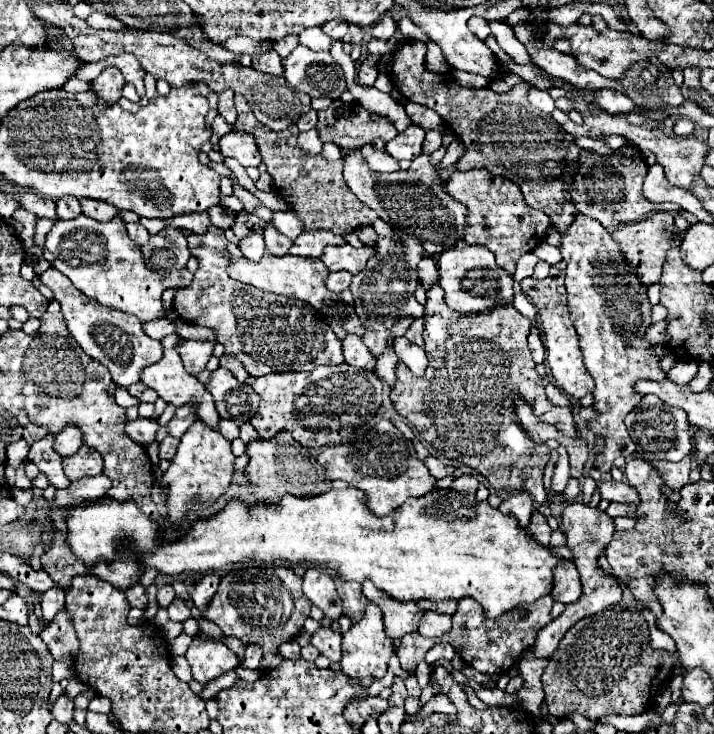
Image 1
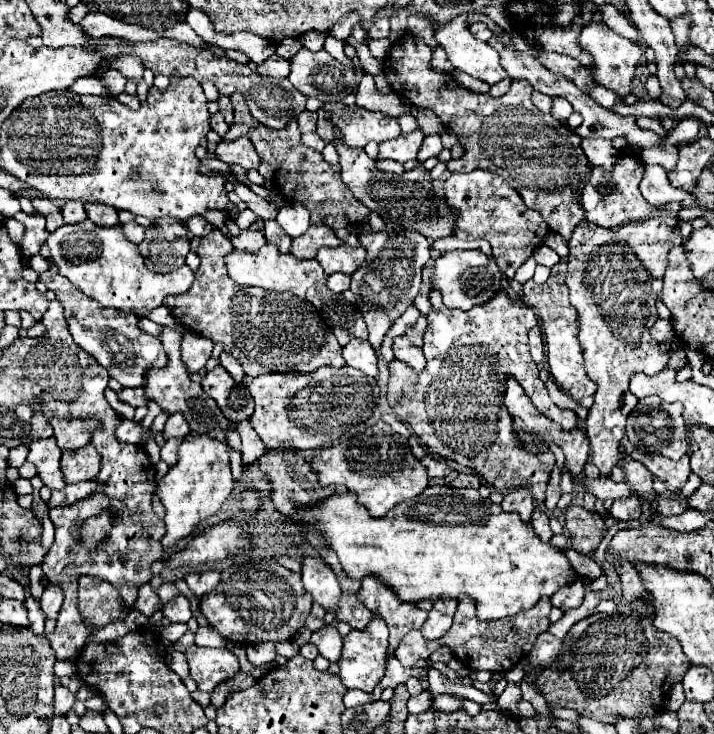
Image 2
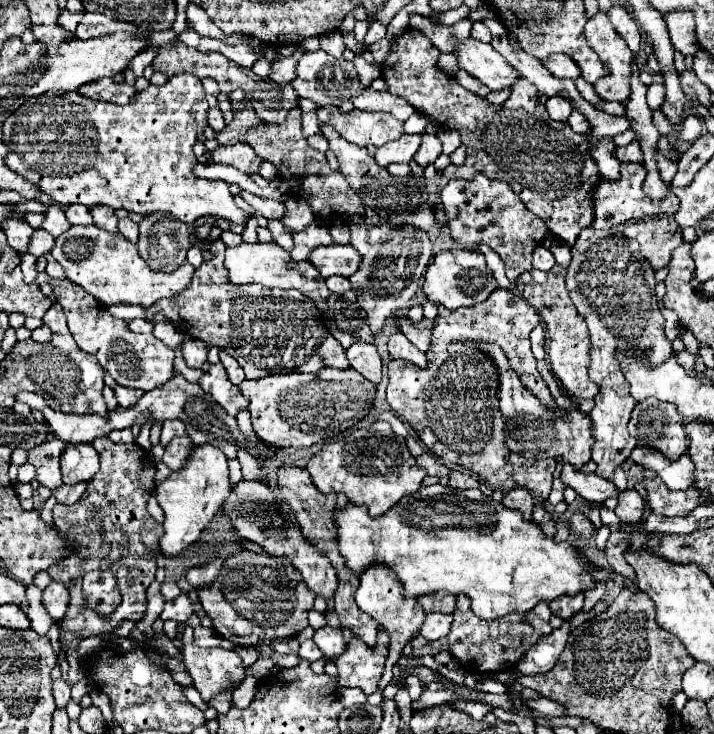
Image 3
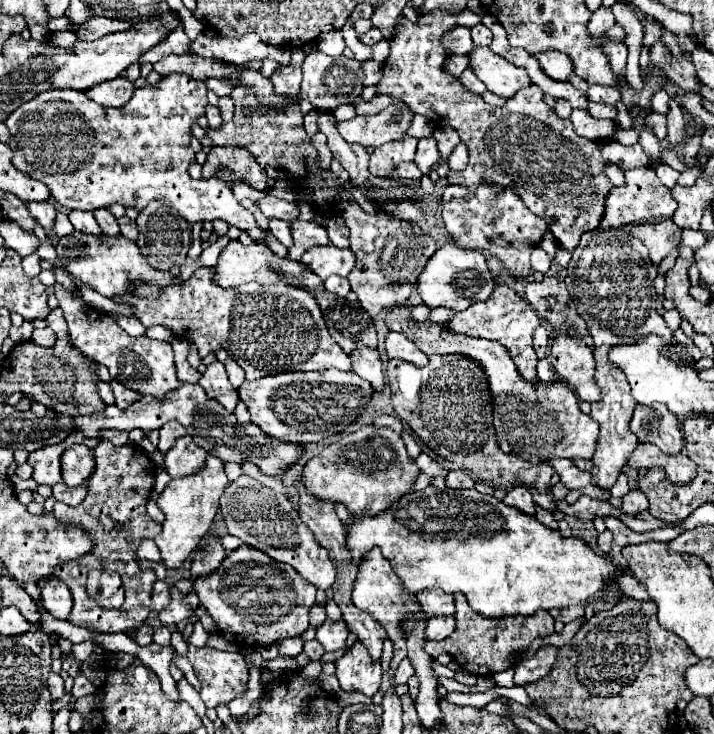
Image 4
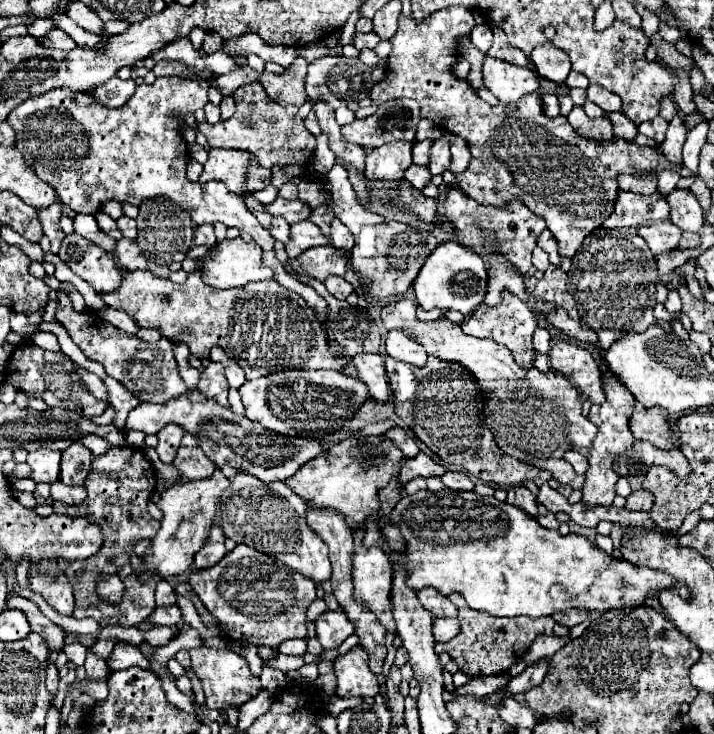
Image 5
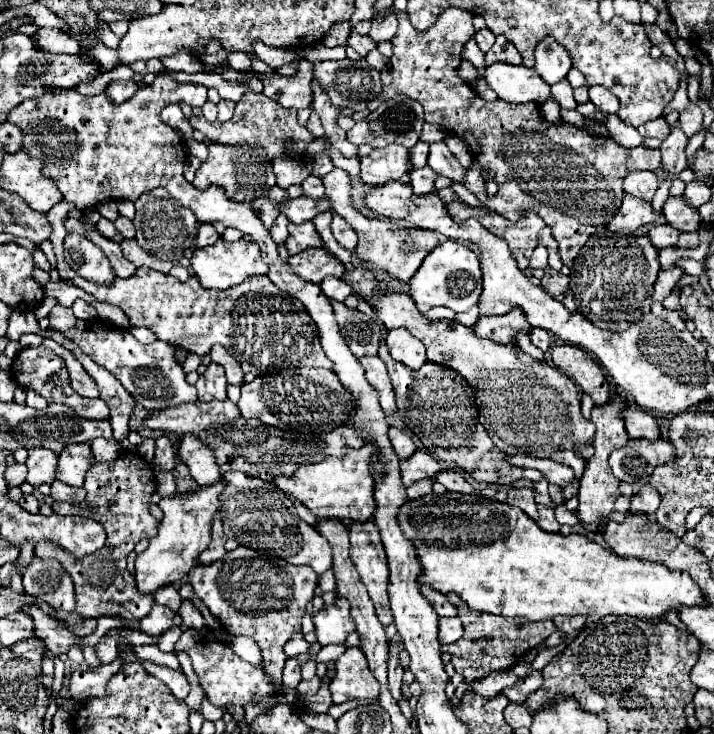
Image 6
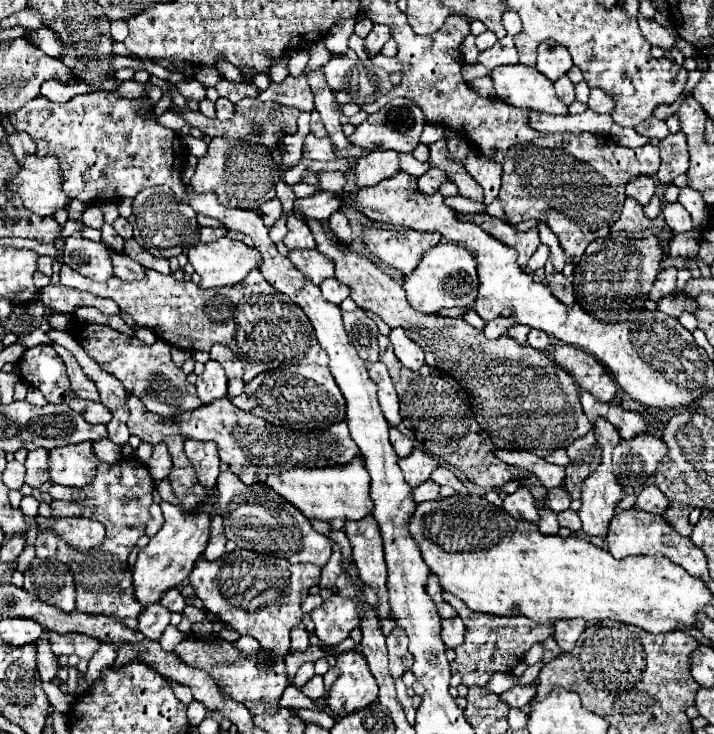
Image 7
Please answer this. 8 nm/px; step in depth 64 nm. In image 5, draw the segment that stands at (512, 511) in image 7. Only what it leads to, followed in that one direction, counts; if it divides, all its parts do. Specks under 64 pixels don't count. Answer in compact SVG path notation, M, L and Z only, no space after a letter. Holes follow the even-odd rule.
M516 486L516 488L510 488L508 490L508 498L506 498L508 504L516 506L516 508L522 508L524 512L528 512L532 518L538 516L538 508L536 508L536 498L534 494L524 488L524 486Z

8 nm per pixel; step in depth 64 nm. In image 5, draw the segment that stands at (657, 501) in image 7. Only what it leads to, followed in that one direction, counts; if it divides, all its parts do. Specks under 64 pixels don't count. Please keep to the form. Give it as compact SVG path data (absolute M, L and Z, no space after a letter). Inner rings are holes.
M638 490L638 492L632 492L632 494L628 496L626 508L628 508L628 510L644 510L644 512L650 512L650 510L652 510L652 504L654 504L652 492L648 492L648 490Z

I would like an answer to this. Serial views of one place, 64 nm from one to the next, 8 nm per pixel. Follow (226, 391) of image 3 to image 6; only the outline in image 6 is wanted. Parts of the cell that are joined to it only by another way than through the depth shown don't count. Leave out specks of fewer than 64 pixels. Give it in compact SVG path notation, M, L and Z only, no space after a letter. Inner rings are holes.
M210 362L206 372L196 382L198 388L198 400L210 402L210 400L224 400L226 398L226 376L224 368L220 364Z

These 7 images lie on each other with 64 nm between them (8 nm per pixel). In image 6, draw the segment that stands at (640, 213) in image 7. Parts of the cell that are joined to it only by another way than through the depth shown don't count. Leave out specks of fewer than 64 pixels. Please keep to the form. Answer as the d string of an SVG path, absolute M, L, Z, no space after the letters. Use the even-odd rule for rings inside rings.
M626 194L618 214L608 224L608 230L612 230L612 232L634 232L642 226L652 224L656 218L658 218L658 214L654 214L650 202L644 202L636 196Z

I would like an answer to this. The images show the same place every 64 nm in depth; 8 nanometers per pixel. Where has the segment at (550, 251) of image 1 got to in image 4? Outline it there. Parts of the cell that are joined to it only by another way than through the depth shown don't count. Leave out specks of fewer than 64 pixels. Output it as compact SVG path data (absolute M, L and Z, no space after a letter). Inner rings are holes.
M536 246L536 248L532 250L532 268L544 274L544 272L550 268L550 264L552 264L552 258L550 258L540 246Z

